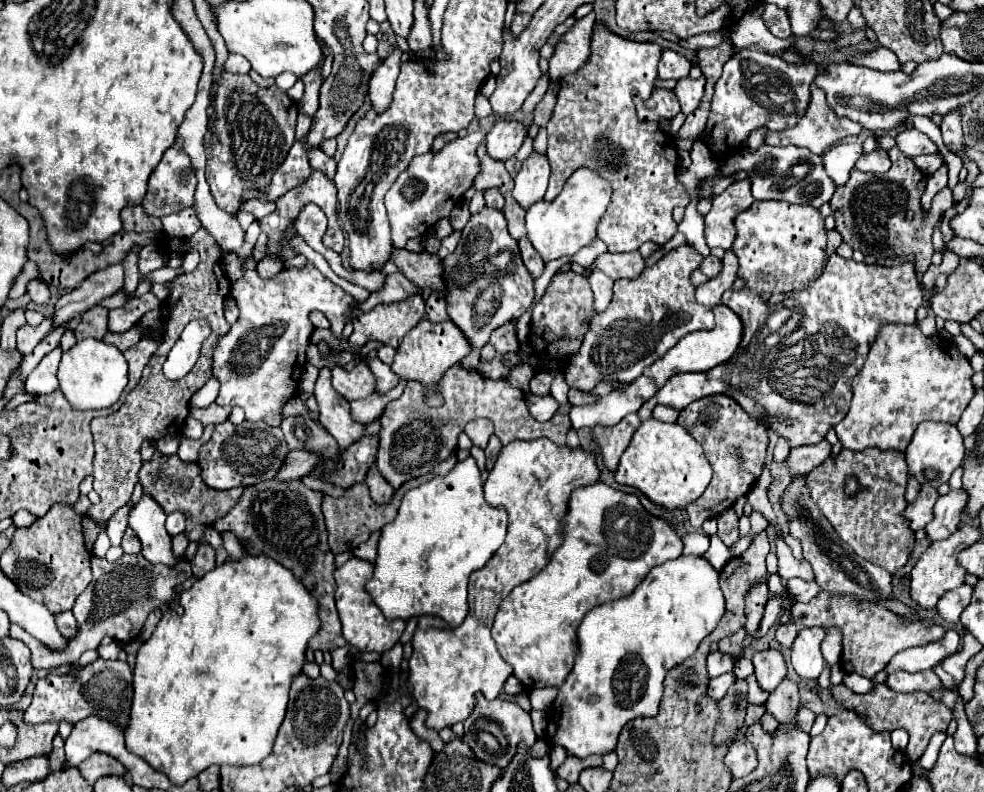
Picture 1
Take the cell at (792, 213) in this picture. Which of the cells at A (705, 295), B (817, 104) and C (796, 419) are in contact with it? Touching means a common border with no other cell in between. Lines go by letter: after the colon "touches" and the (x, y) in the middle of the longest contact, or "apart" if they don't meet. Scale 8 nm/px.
A: touches (737, 261)
B: apart
C: touches (792, 292)

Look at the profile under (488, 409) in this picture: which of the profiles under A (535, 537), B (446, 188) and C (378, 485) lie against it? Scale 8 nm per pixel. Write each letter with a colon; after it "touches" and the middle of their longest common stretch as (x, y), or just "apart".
A: touches (535, 439)
B: apart
C: touches (384, 478)

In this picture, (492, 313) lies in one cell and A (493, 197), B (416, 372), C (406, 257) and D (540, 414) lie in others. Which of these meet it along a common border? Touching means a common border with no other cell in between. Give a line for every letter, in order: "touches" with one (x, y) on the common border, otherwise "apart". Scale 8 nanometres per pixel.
A: touches (494, 207)
B: touches (462, 331)
C: touches (442, 275)
D: apart

